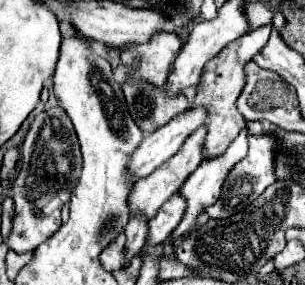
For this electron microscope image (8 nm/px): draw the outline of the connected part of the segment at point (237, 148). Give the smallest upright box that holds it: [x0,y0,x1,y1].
[170,129,248,247]

